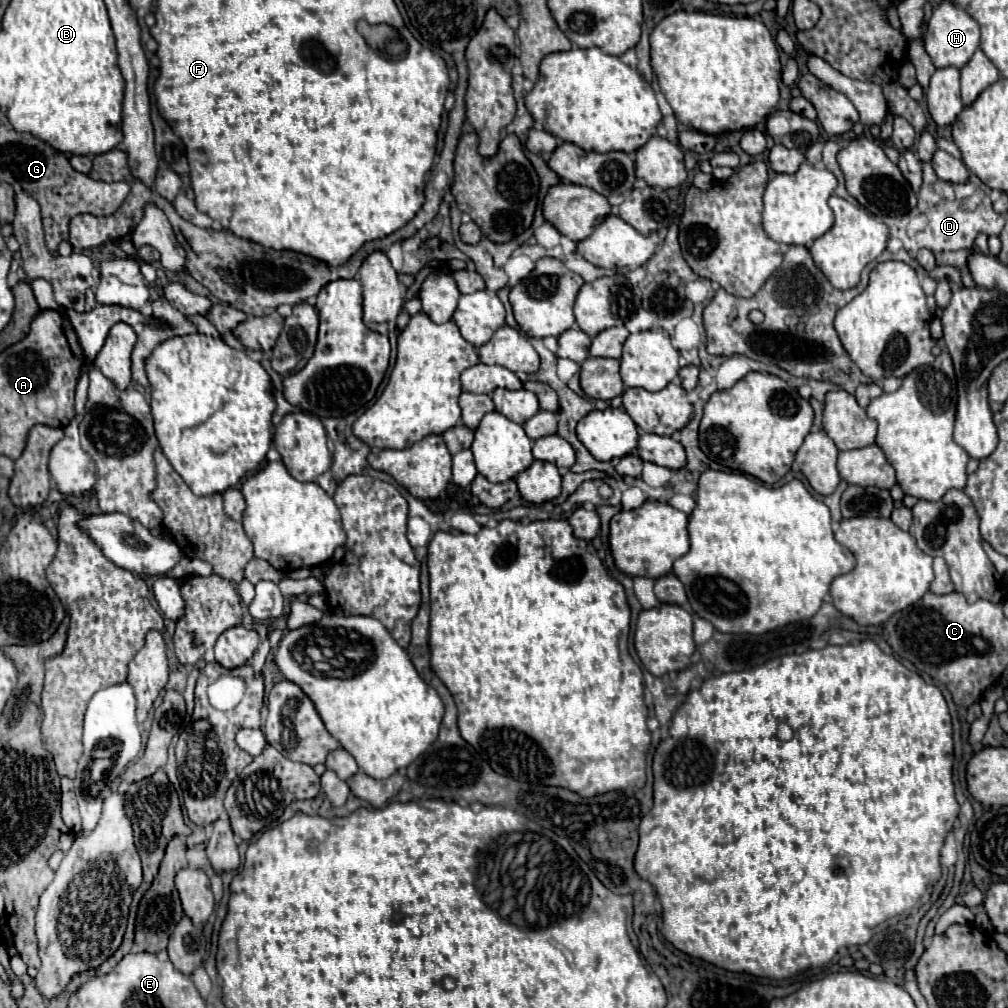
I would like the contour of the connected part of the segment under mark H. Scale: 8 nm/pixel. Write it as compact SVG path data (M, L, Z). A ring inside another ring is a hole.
M942 1L938 9L934 9L930 23L928 23L928 35L924 39L924 49L930 55L932 63L936 69L944 69L944 67L958 67L962 69L970 57L974 55L974 51L980 45L980 27L978 23L962 9L958 9L956 5Z

